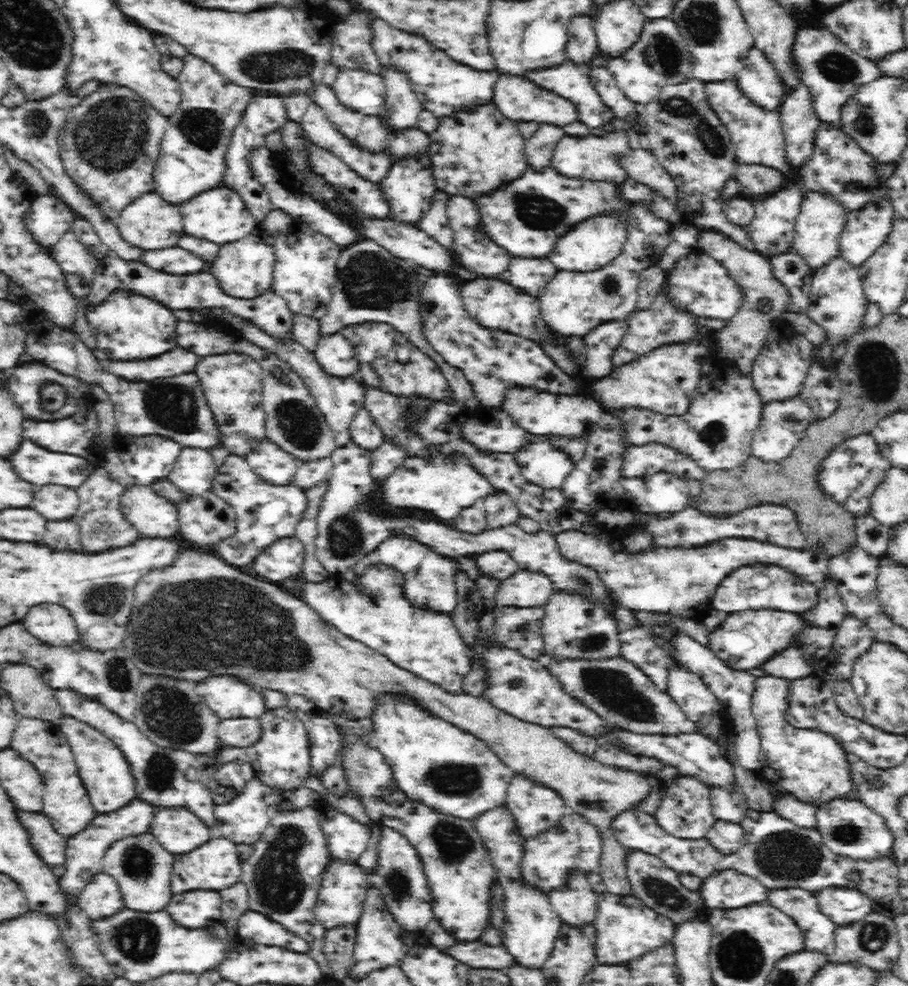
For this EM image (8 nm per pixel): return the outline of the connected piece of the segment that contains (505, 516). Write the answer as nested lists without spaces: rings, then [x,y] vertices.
[[[492,492],[484,500],[485,517],[487,529],[506,528],[517,524],[522,518],[522,511],[518,509],[517,503],[512,498],[500,496]]]

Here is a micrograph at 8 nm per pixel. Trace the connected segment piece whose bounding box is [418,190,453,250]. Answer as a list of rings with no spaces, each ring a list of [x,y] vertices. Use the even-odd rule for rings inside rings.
[[[436,190],[432,199],[432,206],[424,214],[418,228],[422,228],[426,234],[437,239],[446,249],[453,250],[453,234],[452,229],[449,227],[446,210],[447,196],[448,194],[444,191]]]

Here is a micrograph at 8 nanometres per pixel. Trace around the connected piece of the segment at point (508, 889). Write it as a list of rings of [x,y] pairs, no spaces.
[[[505,805],[482,814],[473,822],[489,849],[494,869],[498,873],[498,883],[505,892],[506,923],[500,930],[501,942],[516,957],[518,964],[528,968],[544,968],[553,953],[563,923],[550,904],[549,893],[526,882],[522,875],[527,838],[522,835],[514,814]]]

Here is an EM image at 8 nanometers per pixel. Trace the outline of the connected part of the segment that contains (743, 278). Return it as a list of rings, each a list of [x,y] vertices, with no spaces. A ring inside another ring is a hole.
[[[703,231],[702,236],[697,240],[698,249],[704,250],[705,253],[718,260],[720,264],[726,266],[733,274],[734,279],[745,290],[745,302],[742,309],[731,320],[727,321],[722,331],[713,334],[713,338],[721,345],[717,357],[731,360],[741,368],[742,372],[745,372],[745,375],[750,375],[753,363],[760,352],[764,350],[770,334],[774,332],[774,322],[780,319],[782,314],[793,310],[788,287],[780,279],[774,277],[770,257],[742,247],[722,232]]]

